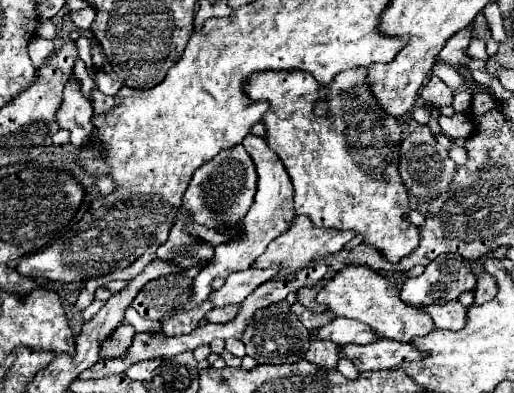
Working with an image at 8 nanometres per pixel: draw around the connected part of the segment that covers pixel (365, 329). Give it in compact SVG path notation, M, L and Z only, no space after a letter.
M336 317L328 325L320 327L314 331L316 337L320 339L332 339L338 345L348 345L348 343L374 343L380 339L368 325L356 321L356 319L346 319L346 317Z

